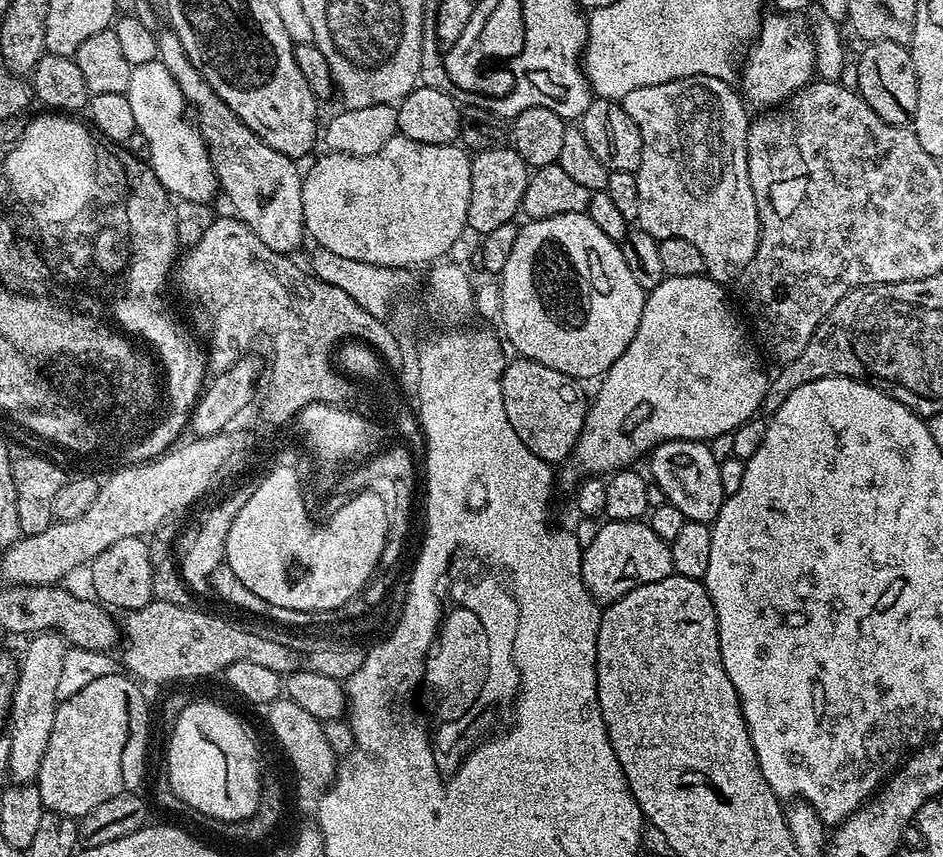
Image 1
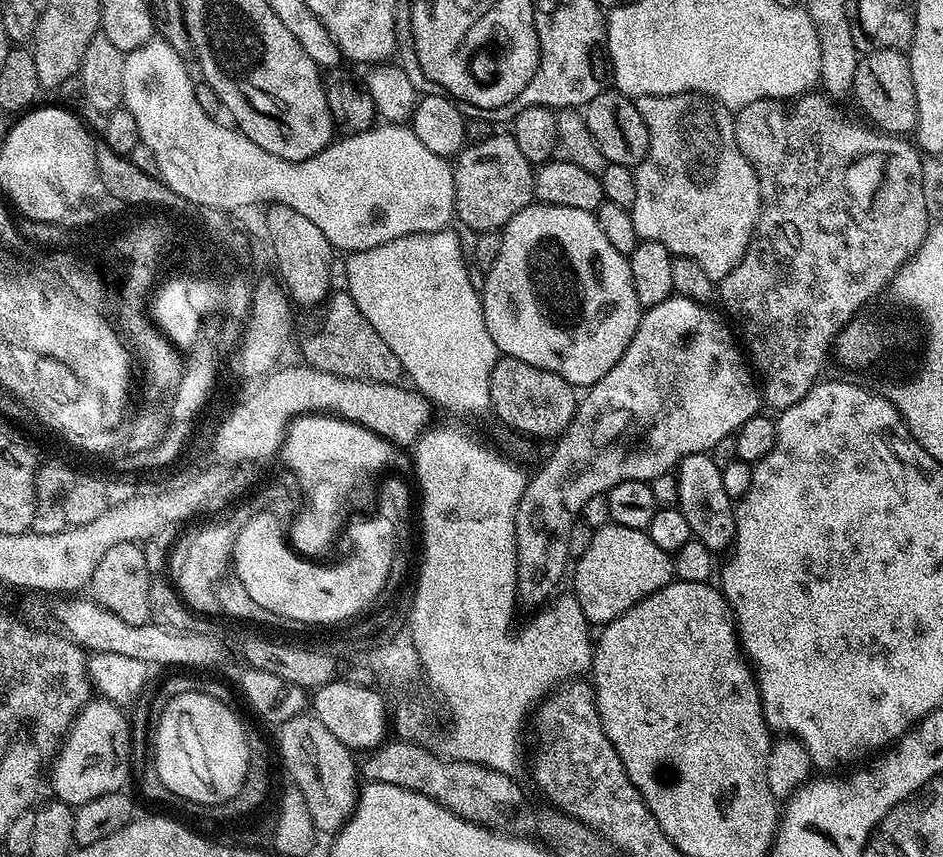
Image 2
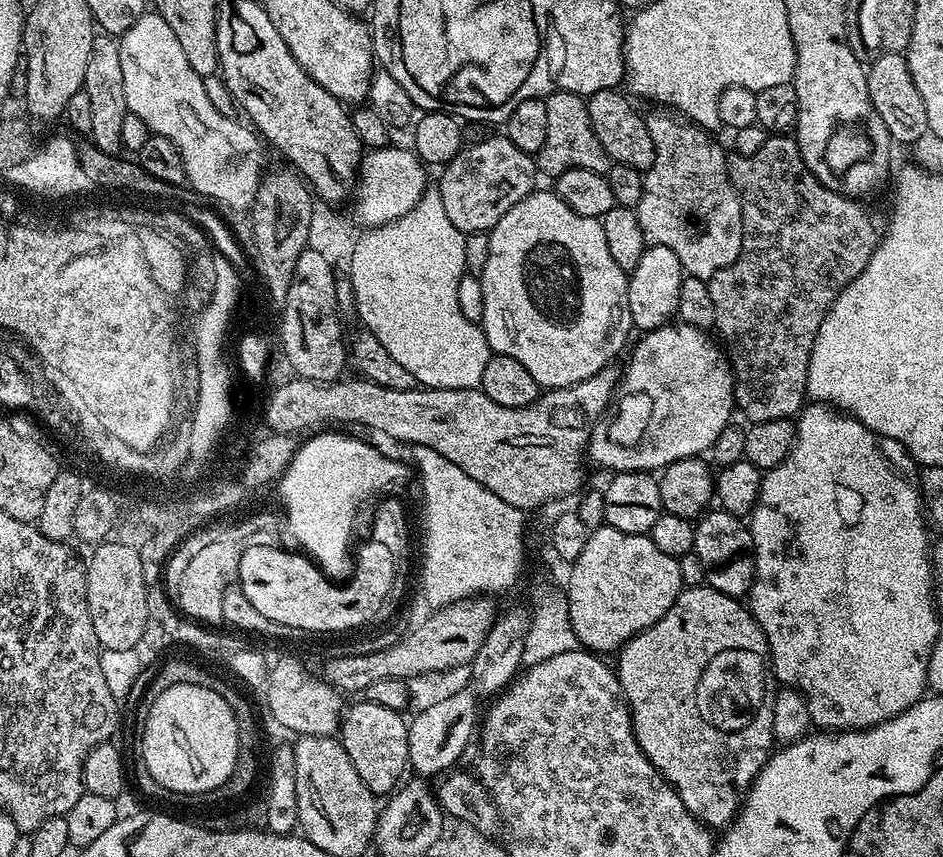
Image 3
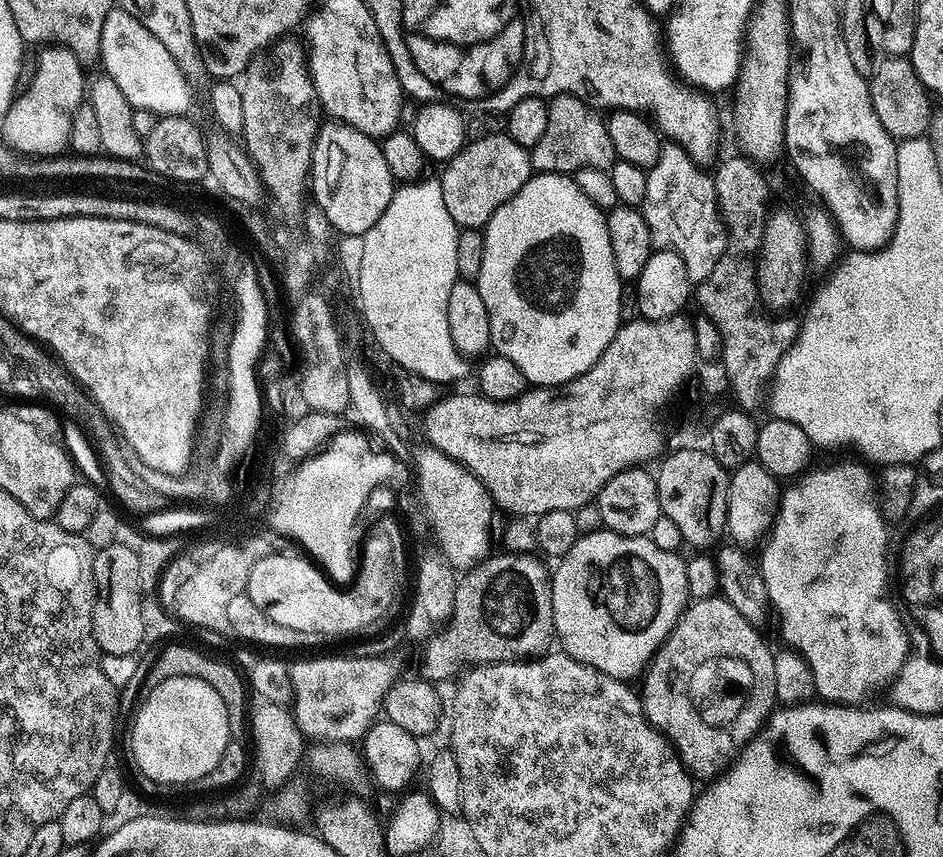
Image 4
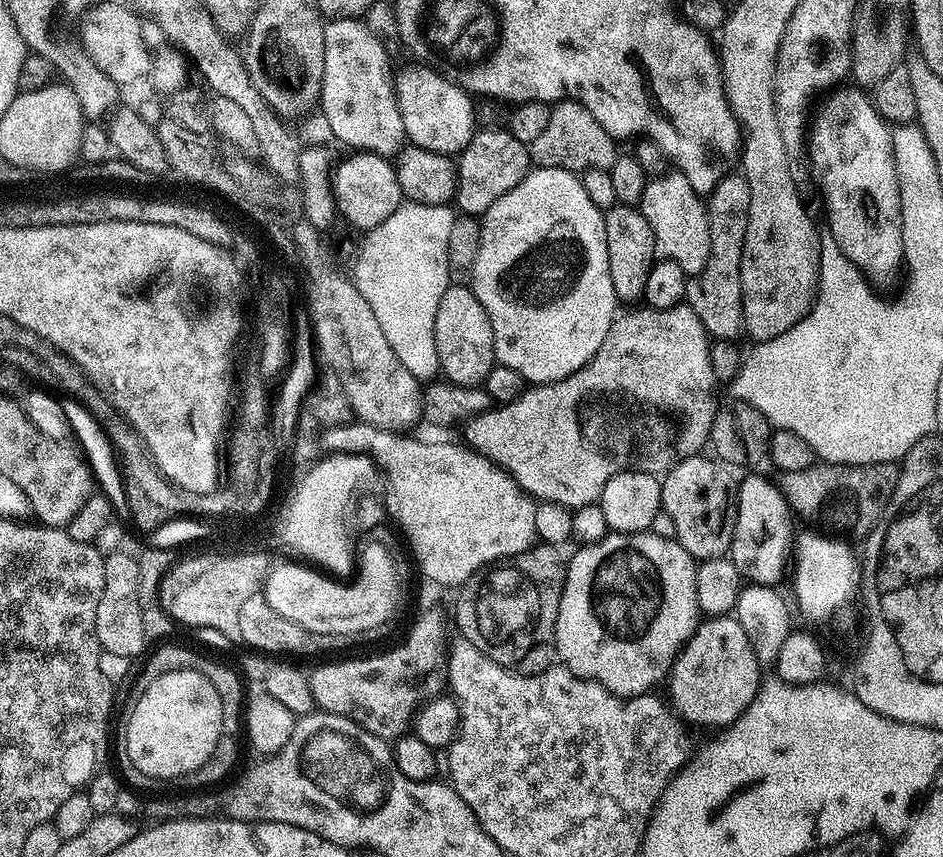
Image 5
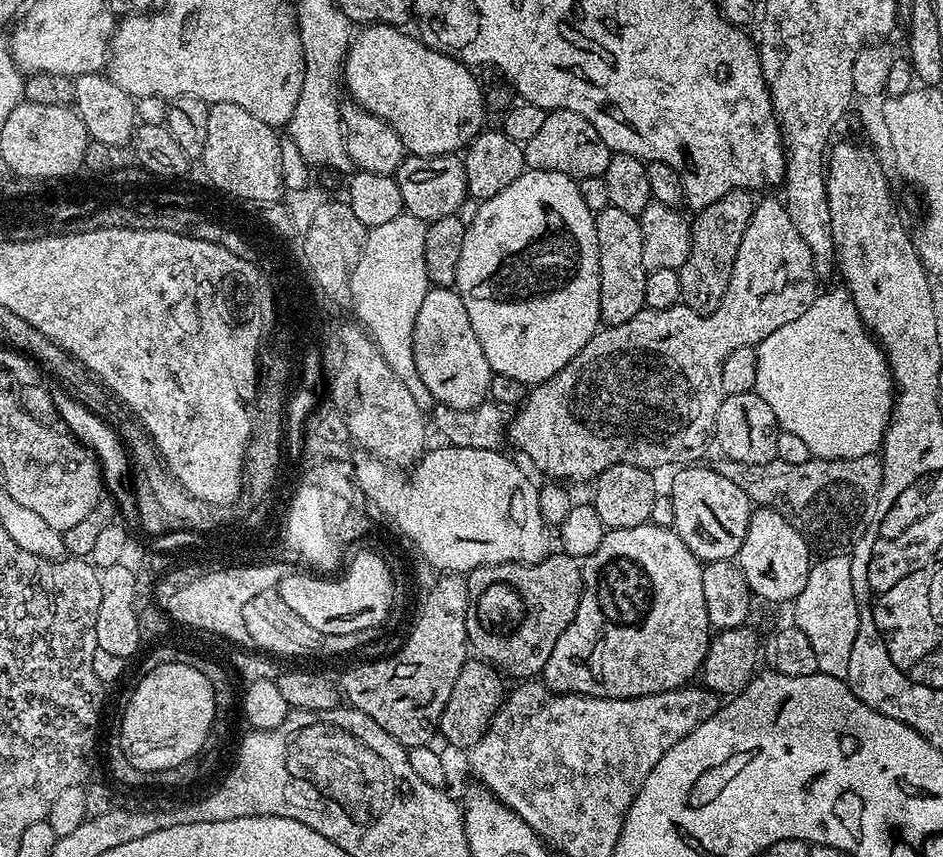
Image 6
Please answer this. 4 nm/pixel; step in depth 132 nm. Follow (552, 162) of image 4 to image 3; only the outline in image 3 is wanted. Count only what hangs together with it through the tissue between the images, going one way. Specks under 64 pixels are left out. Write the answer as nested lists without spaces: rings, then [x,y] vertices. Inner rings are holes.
[[[551,92],[543,97],[546,106],[546,142],[542,150],[535,153],[534,163],[541,173],[549,178],[561,176],[566,170],[581,168],[607,173],[613,160],[606,150],[602,150],[602,142],[598,142],[598,134],[594,134],[594,126],[590,126],[590,110],[588,101],[573,92]]]

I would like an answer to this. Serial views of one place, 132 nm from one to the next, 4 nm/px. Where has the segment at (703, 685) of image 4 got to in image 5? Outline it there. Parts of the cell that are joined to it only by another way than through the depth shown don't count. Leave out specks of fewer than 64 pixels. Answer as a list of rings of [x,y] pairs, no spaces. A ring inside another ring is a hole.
[[[731,615],[704,618],[697,623],[696,633],[685,642],[668,671],[667,699],[685,725],[723,730],[759,696],[760,671],[762,665],[751,648],[750,639],[735,618]]]

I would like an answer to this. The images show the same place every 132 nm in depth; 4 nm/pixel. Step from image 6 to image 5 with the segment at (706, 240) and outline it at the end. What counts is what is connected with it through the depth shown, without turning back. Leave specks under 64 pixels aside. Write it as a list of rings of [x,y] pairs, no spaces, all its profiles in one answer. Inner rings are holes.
[[[742,174],[721,175],[706,200],[710,226],[710,258],[698,275],[688,282],[686,302],[702,322],[709,337],[718,340],[737,339],[744,326],[744,295],[742,294],[742,246],[746,238],[746,222],[750,214],[750,186]]]

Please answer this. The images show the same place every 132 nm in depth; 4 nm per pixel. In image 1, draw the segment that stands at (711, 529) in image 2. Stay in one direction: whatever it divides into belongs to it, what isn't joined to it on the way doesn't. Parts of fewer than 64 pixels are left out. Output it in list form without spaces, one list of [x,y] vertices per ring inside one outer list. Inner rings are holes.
[[[665,440],[650,453],[652,460],[651,479],[666,494],[668,503],[682,510],[685,520],[697,520],[711,525],[725,502],[720,477],[720,461],[710,454],[703,440]]]

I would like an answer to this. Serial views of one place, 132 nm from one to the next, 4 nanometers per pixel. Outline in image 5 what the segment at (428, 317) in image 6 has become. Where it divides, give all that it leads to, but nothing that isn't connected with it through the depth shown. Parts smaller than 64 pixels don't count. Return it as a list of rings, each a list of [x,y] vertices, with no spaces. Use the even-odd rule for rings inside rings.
[[[449,283],[442,302],[438,302],[438,314],[434,318],[434,342],[438,346],[440,371],[451,383],[483,385],[490,370],[496,367],[494,330],[490,318],[472,293],[471,287]]]

